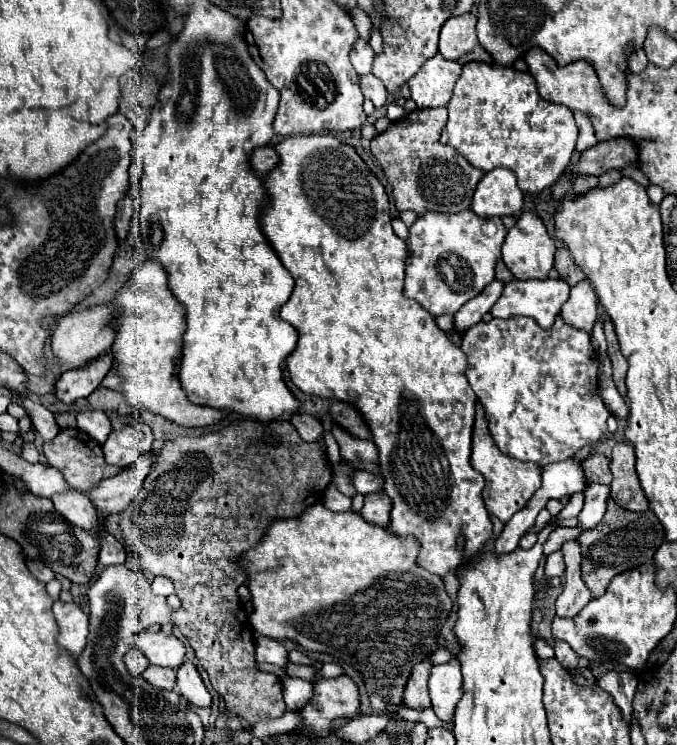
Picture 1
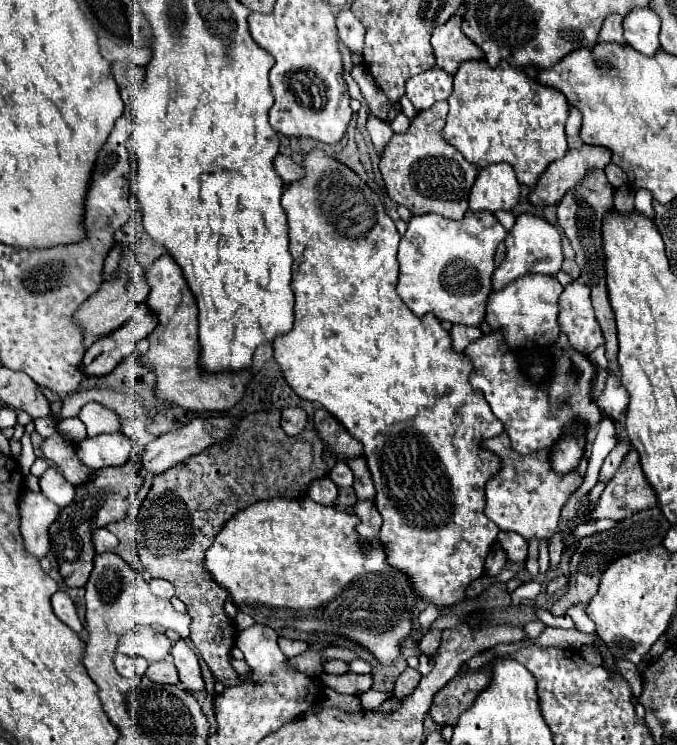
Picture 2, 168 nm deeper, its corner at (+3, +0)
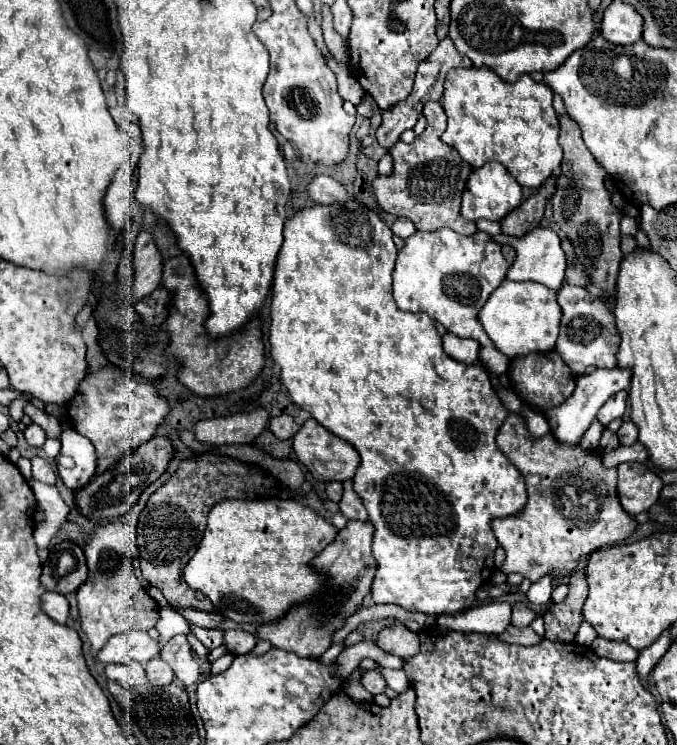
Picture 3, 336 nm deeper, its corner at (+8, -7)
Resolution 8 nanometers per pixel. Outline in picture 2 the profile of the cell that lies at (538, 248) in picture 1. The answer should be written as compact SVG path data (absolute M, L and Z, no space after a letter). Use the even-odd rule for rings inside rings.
M531 213L519 215L515 221L515 227L505 237L505 245L507 245L507 257L495 269L493 289L501 289L507 283L511 283L517 277L527 275L527 273L541 273L541 275L555 277L561 271L561 263L563 263L561 235L549 221L545 221L537 215L531 215Z

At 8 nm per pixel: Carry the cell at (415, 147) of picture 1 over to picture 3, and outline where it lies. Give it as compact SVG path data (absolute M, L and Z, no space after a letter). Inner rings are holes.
M426 102L422 114L428 122L426 130L420 136L416 136L412 144L396 142L390 148L394 168L392 174L378 174L374 178L374 196L384 212L412 220L416 230L438 230L448 226L458 234L472 236L476 232L476 224L466 222L460 216L460 200L472 168L458 156L454 148L446 146L440 140L440 134L446 130L446 114L440 102Z

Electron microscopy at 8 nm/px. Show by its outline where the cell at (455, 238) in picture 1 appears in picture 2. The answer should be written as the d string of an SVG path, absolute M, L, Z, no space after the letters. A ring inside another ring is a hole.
M467 211L461 221L445 219L435 213L411 217L397 255L397 295L415 315L433 313L441 321L479 327L485 321L487 297L493 285L493 257L505 235L507 231L493 213Z

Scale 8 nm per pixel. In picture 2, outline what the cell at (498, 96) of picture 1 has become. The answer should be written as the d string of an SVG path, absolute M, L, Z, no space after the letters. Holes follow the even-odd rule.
M463 61L459 71L453 77L453 93L449 97L449 115L447 125L441 135L447 143L457 147L463 157L477 165L487 167L491 163L507 161L513 165L521 185L535 187L539 175L549 167L549 163L565 157L567 139L565 139L565 121L567 121L567 99L555 87L541 85L539 81L527 77L521 67L511 67L507 61L501 61L497 67L489 67L487 61Z

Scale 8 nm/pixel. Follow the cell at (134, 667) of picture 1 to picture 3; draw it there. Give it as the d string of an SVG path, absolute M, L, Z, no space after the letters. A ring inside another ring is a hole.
M130 662L130 664L106 664L104 672L110 680L118 682L124 688L134 688L138 684L146 684L146 674L144 666L140 662Z

